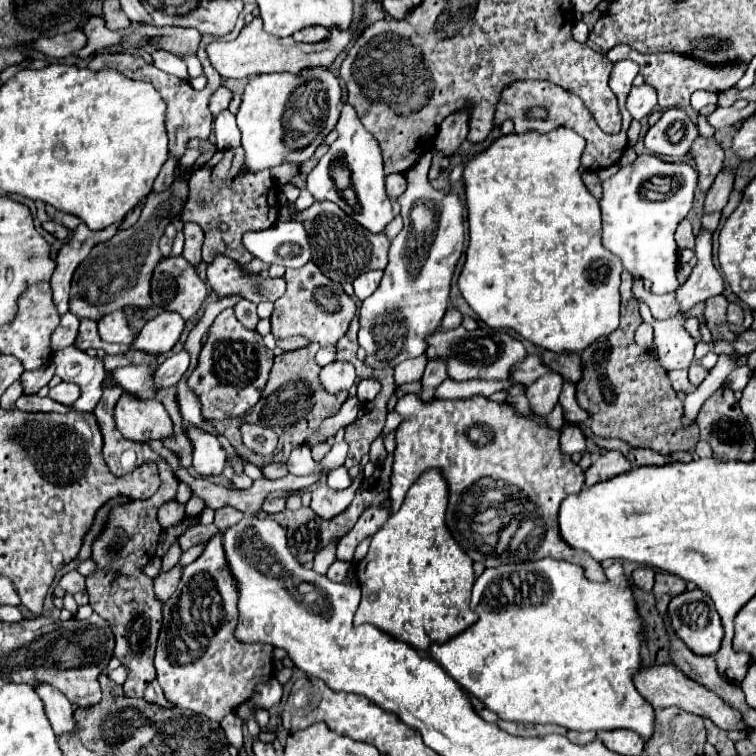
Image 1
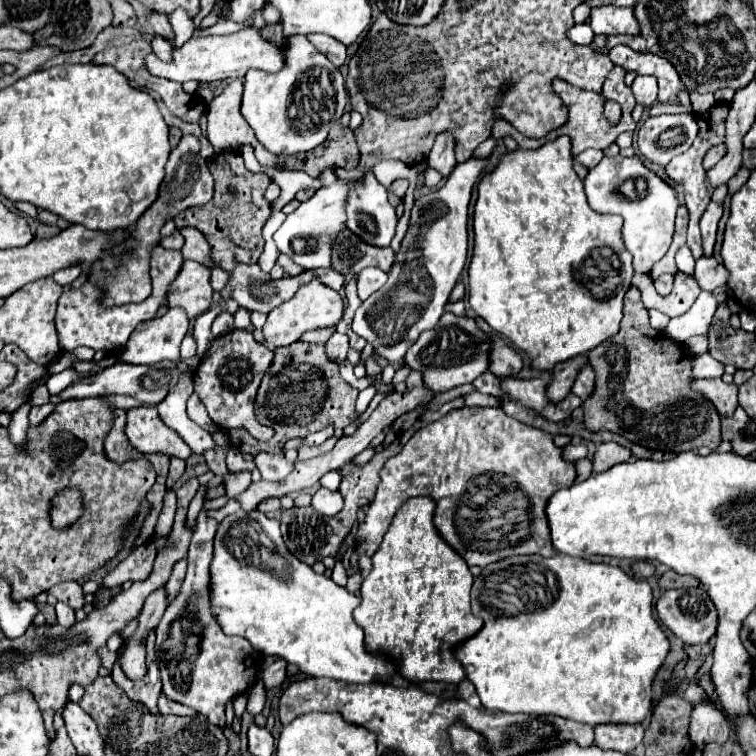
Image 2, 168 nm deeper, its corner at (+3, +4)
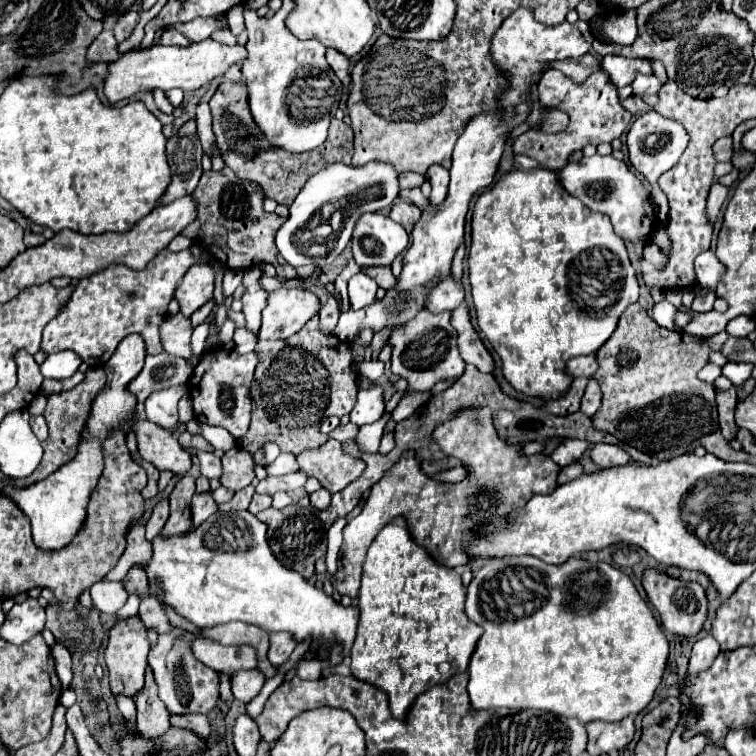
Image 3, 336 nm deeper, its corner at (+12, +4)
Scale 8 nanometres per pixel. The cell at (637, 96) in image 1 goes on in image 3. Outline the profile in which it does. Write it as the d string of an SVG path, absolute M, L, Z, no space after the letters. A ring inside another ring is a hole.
M640 75L632 81L632 91L636 97L644 97L644 95L656 95L660 91L662 83L658 81L656 75Z

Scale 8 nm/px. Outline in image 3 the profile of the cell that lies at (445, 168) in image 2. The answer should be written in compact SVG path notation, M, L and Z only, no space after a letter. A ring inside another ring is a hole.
M432 165L426 171L426 179L432 185L432 193L430 193L430 201L434 205L438 205L440 201L444 201L444 193L448 193L448 169L444 169L442 165Z

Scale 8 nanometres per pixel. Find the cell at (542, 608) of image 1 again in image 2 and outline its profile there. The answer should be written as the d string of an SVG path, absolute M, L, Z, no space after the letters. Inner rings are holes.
M527 555L527 557L521 557L519 567L513 567L507 561L497 561L481 571L481 575L473 581L473 589L471 589L471 603L487 603L485 625L475 637L471 637L463 645L459 645L455 655L463 663L465 673L469 677L469 681L475 685L477 695L485 709L505 711L505 713L559 715L565 719L587 723L591 727L595 727L599 723L641 723L651 709L651 699L653 699L651 685L653 685L655 673L663 665L663 661L669 653L669 639L663 633L663 629L659 627L659 623L653 619L651 599L653 599L651 587L647 581L635 581L619 567L605 565L605 563L591 563L581 557Z

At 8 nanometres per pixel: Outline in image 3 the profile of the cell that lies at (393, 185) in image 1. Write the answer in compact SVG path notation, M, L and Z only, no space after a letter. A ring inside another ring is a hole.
M400 173L398 177L398 183L400 183L400 189L406 189L406 187L420 187L424 183L424 175L418 175L418 173Z

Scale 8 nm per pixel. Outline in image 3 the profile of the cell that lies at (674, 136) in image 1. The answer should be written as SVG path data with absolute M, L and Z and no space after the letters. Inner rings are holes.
M648 111L644 115L640 115L630 131L628 131L628 157L630 157L630 163L652 183L652 203L654 203L654 209L658 213L658 219L664 223L666 217L668 217L668 201L666 201L666 195L658 189L656 181L660 177L660 173L668 171L672 165L676 165L676 161L680 159L680 155L684 153L688 145L688 133L686 129L678 123L678 121L672 121L668 117L662 117L660 113L656 111Z

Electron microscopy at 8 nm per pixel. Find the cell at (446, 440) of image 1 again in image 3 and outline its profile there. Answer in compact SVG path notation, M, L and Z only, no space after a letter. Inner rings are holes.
M464 407L460 409L460 413L456 413L452 419L436 425L436 429L432 431L432 441L440 447L440 451L448 457L456 457L462 461L462 467L466 469L466 477L458 483L446 483L446 481L436 481L432 477L428 477L422 467L420 461L416 459L416 451L408 449L404 451L404 455L398 459L398 463L394 463L384 477L372 485L370 495L366 499L366 503L362 505L362 511L344 527L344 545L338 553L338 571L332 577L332 585L338 589L340 595L348 595L348 597L356 597L358 589L360 589L360 577L362 577L362 563L366 559L366 551L370 547L370 543L374 541L374 537L380 533L380 529L392 521L398 515L408 517L408 529L410 535L416 539L418 545L422 545L438 563L446 565L446 567L462 567L462 565L472 565L472 557L468 555L468 551L464 549L464 539L470 535L478 535L478 537L486 537L492 535L500 529L504 529L508 525L508 515L520 507L524 507L532 495L536 493L552 493L558 487L558 473L560 467L546 457L544 453L536 453L536 455L524 455L522 453L522 443L506 443L496 435L496 429L492 425L492 411L488 407Z

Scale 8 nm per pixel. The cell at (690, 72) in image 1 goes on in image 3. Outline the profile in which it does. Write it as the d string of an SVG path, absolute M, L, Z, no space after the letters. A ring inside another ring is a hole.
M606 55L602 59L602 69L608 71L616 87L626 87L636 79L636 75L652 73L652 61L650 59L628 59L620 55Z

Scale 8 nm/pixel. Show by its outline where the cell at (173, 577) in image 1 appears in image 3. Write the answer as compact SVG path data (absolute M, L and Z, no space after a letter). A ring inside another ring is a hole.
M140 615L128 617L110 629L108 647L104 651L104 661L106 661L108 675L110 675L110 689L114 695L124 693L124 695L132 697L144 687L144 671L148 665L148 661L146 661L148 649L150 649L150 643L146 637L146 625L142 623Z

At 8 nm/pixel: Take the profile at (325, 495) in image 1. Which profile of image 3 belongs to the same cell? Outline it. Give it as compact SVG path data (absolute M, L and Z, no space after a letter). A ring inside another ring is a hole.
M318 489L318 491L314 491L314 493L310 495L312 507L316 507L316 509L320 509L320 511L328 509L328 507L330 507L330 501L332 501L332 493L328 493L328 489Z

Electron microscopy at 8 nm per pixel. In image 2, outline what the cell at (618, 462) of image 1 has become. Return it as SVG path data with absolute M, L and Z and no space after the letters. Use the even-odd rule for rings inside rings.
M601 443L593 457L593 473L603 473L613 465L629 461L631 457L631 451L619 443Z

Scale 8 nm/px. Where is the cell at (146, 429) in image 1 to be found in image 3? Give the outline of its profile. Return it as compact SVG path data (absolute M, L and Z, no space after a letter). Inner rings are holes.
M132 417L132 431L136 433L138 451L144 461L176 475L184 475L190 469L190 453L178 443L174 433L138 417Z

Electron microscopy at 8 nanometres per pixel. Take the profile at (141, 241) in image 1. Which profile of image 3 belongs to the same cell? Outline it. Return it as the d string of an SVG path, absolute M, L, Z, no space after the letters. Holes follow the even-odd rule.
M186 121L174 137L168 139L166 155L172 169L172 181L160 197L158 205L168 205L180 197L192 195L202 175L202 145L196 135L196 121Z

